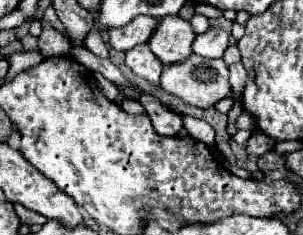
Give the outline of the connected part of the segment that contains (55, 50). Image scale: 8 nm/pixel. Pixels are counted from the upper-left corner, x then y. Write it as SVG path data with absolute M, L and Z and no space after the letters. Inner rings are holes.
M42 23L38 46L44 58L66 56L71 47L67 36L56 31L50 24Z

